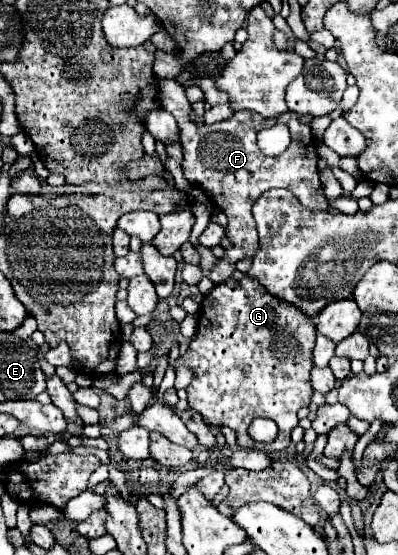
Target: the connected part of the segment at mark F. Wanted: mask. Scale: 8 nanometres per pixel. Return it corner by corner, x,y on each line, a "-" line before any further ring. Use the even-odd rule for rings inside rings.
165,79
161,81
161,99
165,111
169,111
181,129
181,145
183,145
183,171
187,181
201,185
209,197
225,211
229,225
227,225
227,237
233,241
233,247
225,253
223,259
219,259
219,265
207,273
207,277
217,285
223,279
229,279
229,275
235,269
235,261
251,259
257,249
257,229
253,221
251,207
261,197
261,193
283,187
289,189
305,207
315,211
327,211
329,201
323,195
321,183
319,183
319,171
317,171
317,149
315,139
311,135
309,125
299,123
297,113
285,113
279,119
265,119
255,111
237,111
229,121
221,121
211,127
195,127
195,123
189,119
189,101
185,99
185,89
173,81
-
273,123
285,123
291,131
291,145
287,151
279,157
265,157
257,147
257,133
265,127
271,127

